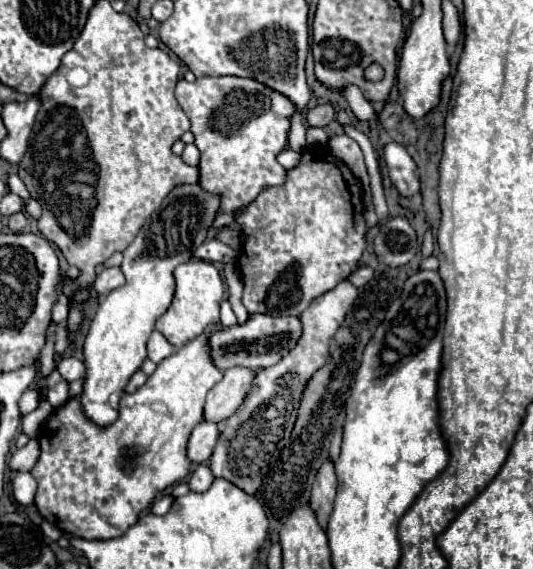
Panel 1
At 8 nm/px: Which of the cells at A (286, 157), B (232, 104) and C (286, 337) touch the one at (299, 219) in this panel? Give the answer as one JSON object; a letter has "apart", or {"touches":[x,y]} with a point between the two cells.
{"A":{"touches":[297,165]},"B":{"touches":[267,188]},"C":{"touches":[273,315]}}

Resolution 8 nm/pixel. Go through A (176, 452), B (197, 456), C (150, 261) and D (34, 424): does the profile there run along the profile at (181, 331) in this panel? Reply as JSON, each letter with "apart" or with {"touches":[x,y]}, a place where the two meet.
{"A":{"touches":[198,334]},"B":"apart","C":{"touches":[174,290]},"D":"apart"}

